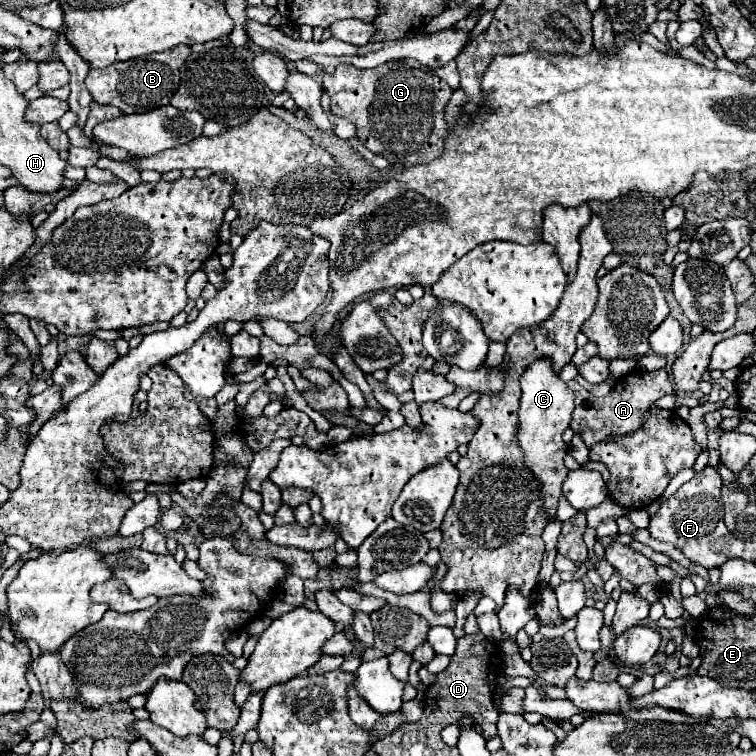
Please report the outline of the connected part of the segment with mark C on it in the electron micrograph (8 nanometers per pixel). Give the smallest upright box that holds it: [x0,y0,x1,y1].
[515,359,573,521]

